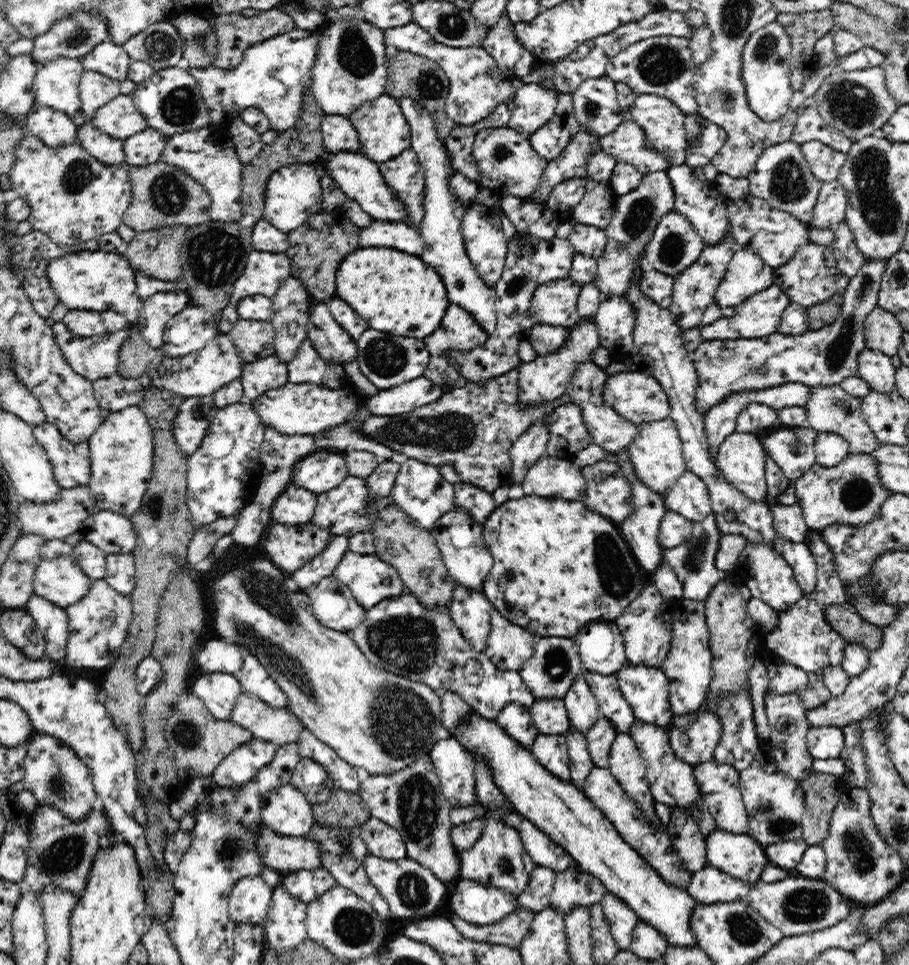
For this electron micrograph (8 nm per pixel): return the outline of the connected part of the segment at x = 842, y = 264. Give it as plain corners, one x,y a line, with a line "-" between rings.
844,221
835,226
835,235
832,247
838,268
844,276
852,279
864,264
870,262
870,259
861,254
852,231

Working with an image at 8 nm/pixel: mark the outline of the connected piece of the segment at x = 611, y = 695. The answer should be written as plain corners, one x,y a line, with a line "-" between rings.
583,669
580,676
584,677
584,681
588,683
588,688
596,697
600,714
608,718
619,733
626,733
630,724
637,718
634,717
632,707
619,689
617,672
614,674
598,674

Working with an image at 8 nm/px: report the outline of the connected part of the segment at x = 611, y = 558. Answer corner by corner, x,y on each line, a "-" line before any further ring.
525,495
519,500
508,500
488,516
488,519
482,524
483,536
489,552
492,554
492,568
488,570
488,576
482,582
484,596
492,603
493,609
503,618
506,618
511,624
524,628
537,637
560,637
573,639
578,630
594,622
613,622
624,614
628,604
640,594
640,590
651,584
650,578
652,573
644,573
638,567
631,549
627,546
624,538
620,534
617,526
612,524
608,519
590,511
582,501
566,501
560,498
542,498
538,496

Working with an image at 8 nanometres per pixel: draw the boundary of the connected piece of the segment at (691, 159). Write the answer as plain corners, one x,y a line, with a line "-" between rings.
700,114
685,118
685,132
688,147
684,158
685,163
691,167
706,166
725,144
724,129

